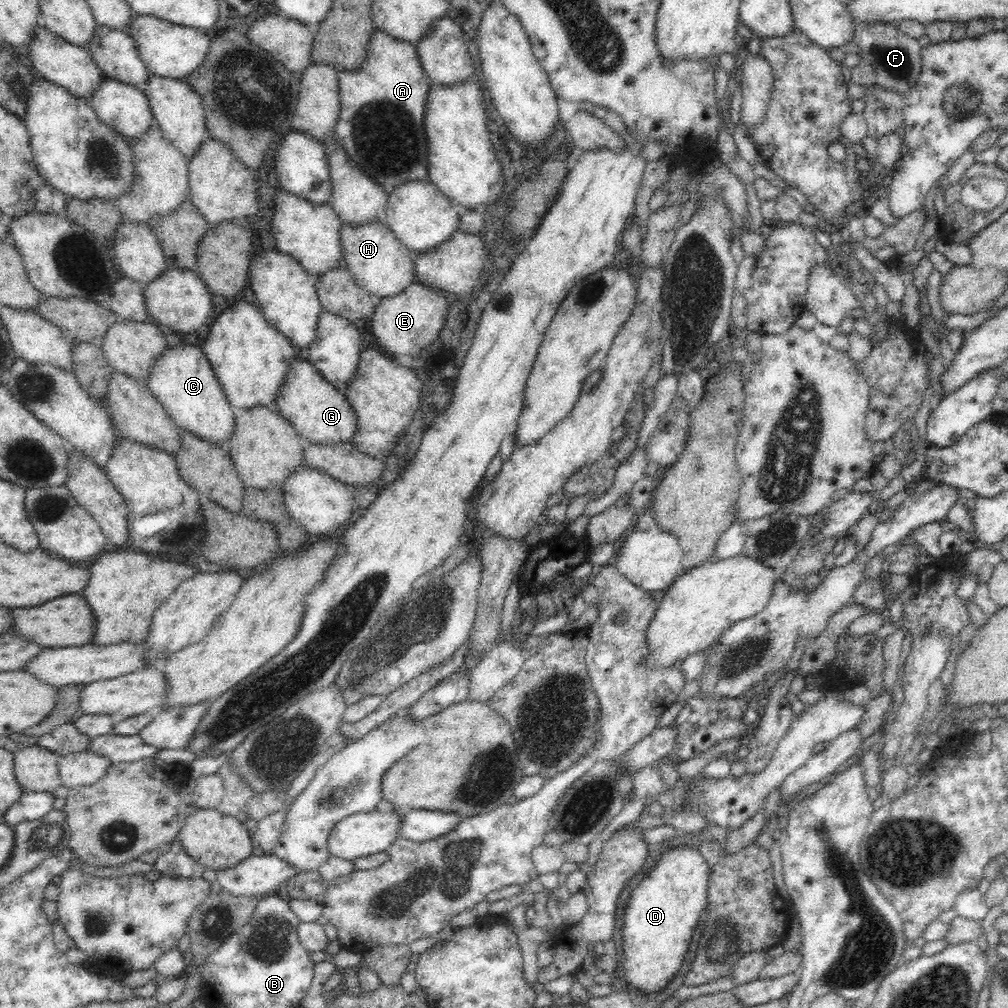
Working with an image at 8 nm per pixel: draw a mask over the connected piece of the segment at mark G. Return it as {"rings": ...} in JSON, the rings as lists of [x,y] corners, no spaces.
{"rings":[[[295,361],[286,375],[274,408],[298,431],[308,444],[348,444],[358,430],[358,420],[345,394],[331,385],[310,361]]]}

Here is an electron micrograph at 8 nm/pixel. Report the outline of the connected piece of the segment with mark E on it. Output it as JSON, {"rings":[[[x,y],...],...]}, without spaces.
{"rings":[[[414,282],[400,294],[381,299],[371,316],[372,334],[386,352],[395,357],[406,354],[414,360],[422,350],[438,340],[445,326],[450,303],[451,299],[446,294]]]}

